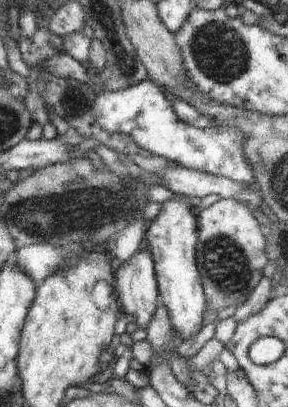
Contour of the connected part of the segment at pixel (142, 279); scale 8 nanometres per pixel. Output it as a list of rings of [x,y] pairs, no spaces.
[[[149,247],[139,250],[132,257],[128,257],[126,263],[116,264],[115,268],[116,292],[121,310],[136,319],[137,328],[143,330],[144,327],[148,328],[154,318],[157,305],[160,303],[160,293],[151,250]]]

